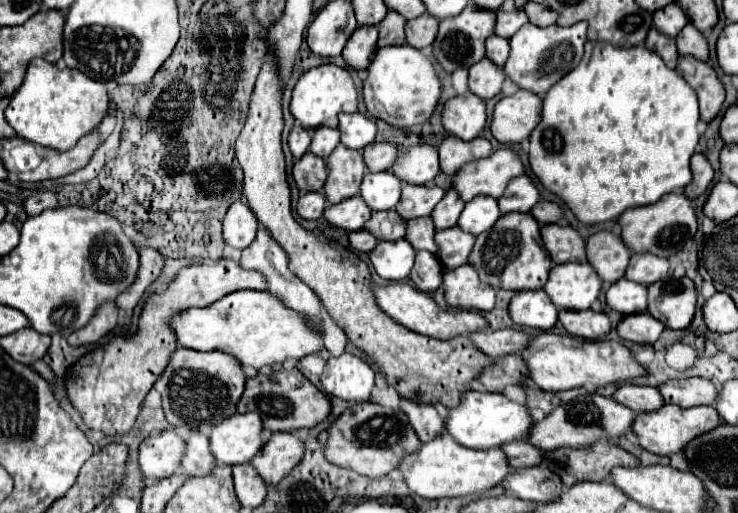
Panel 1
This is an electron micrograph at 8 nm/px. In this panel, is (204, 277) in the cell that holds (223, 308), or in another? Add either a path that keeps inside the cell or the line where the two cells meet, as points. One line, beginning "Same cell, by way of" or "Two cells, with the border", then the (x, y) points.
Two cells, with the border (169, 324), (169, 320), (180, 311), (184, 311), (184, 309), (207, 307), (212, 305), (213, 302), (218, 301), (218, 299), (242, 289), (269, 291)

